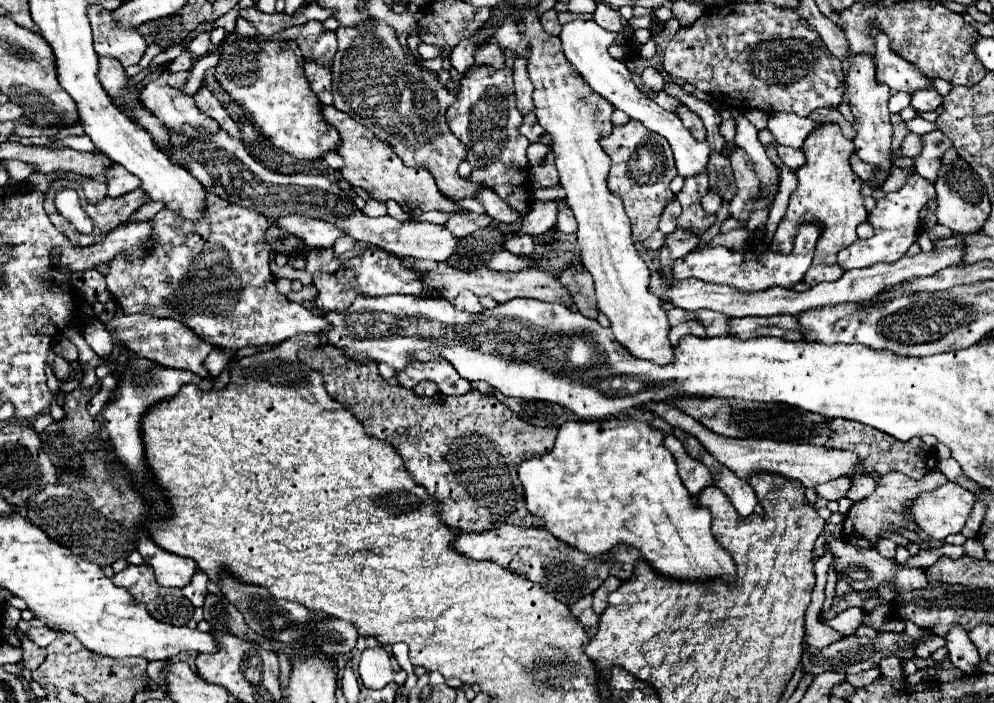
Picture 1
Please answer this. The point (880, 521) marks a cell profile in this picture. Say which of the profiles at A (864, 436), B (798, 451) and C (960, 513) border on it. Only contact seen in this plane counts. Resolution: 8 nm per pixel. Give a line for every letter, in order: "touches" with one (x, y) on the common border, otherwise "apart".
A: touches (907, 475)
B: touches (868, 496)
C: touches (925, 491)

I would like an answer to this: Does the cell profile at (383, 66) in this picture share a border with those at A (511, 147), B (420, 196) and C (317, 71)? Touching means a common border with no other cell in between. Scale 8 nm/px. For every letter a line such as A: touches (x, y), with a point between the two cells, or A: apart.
A: touches (452, 131)
B: touches (395, 153)
C: touches (331, 86)

